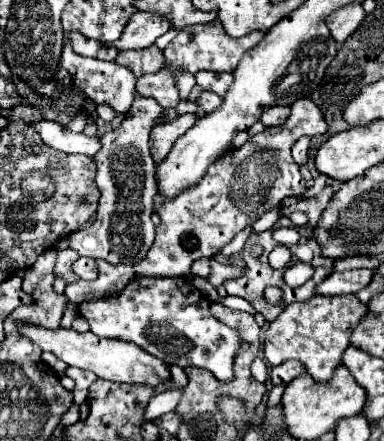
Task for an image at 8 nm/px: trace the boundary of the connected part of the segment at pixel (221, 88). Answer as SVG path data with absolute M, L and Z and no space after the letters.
M199 71L197 85L201 85L205 91L213 91L217 95L225 95L229 87L233 85L233 73L215 73L215 71Z

